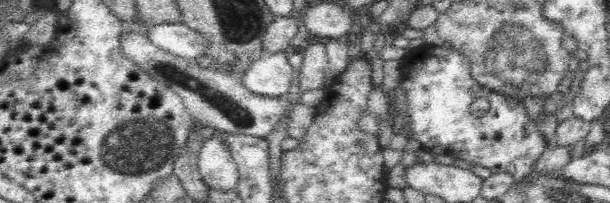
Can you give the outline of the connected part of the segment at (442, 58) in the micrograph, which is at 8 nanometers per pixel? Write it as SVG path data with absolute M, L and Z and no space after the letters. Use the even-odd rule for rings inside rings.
M424 43L400 62L410 135L420 141L422 148L434 155L463 159L472 166L488 167L492 174L508 172L516 183L529 177L533 163L547 147L544 136L528 117L525 105L482 88L472 77L470 62L461 50ZM482 98L488 100L490 109L472 114L470 105Z

